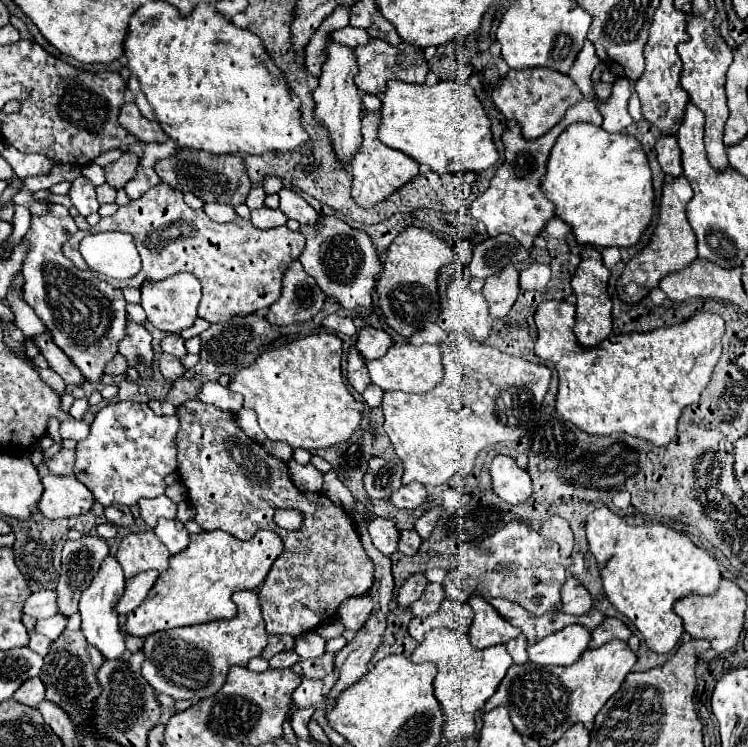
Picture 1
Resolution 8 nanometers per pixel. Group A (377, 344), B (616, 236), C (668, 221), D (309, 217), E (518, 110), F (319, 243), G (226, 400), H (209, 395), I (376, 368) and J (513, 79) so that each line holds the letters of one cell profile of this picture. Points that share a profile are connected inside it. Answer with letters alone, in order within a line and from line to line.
A
B
C
D
E J
F
G H
I

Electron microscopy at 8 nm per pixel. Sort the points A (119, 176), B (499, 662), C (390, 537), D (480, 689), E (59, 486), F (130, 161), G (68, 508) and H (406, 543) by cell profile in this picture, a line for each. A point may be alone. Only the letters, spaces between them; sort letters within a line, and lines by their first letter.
A F
B D
C
E G
H

